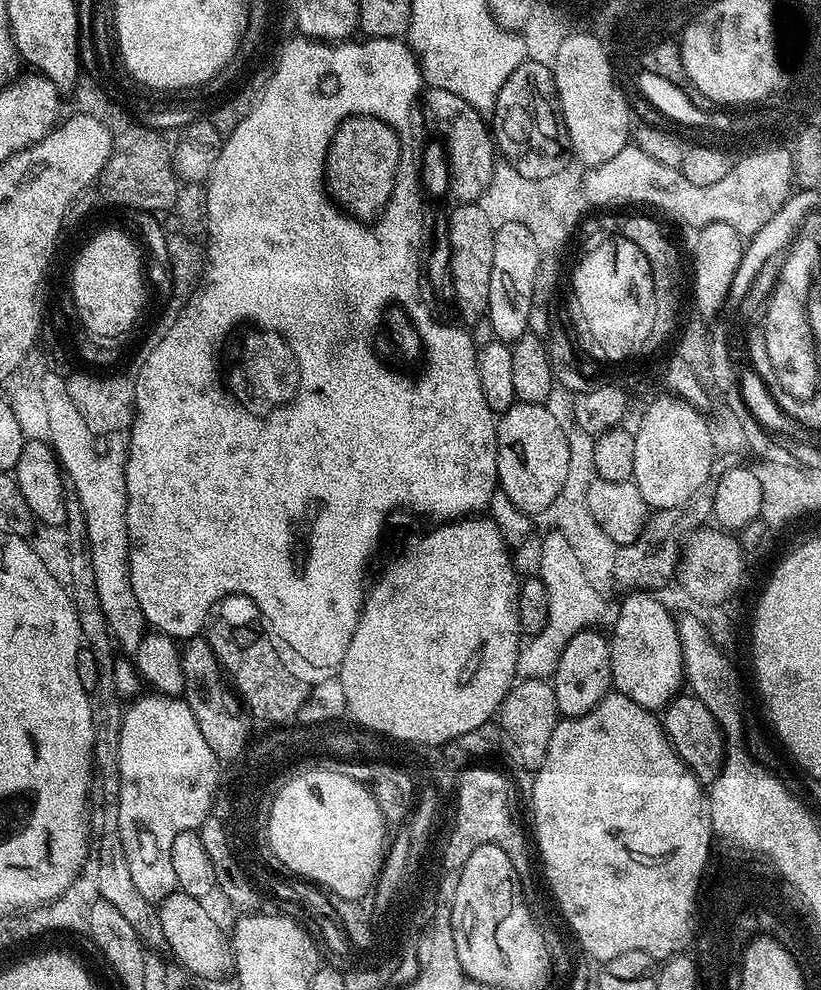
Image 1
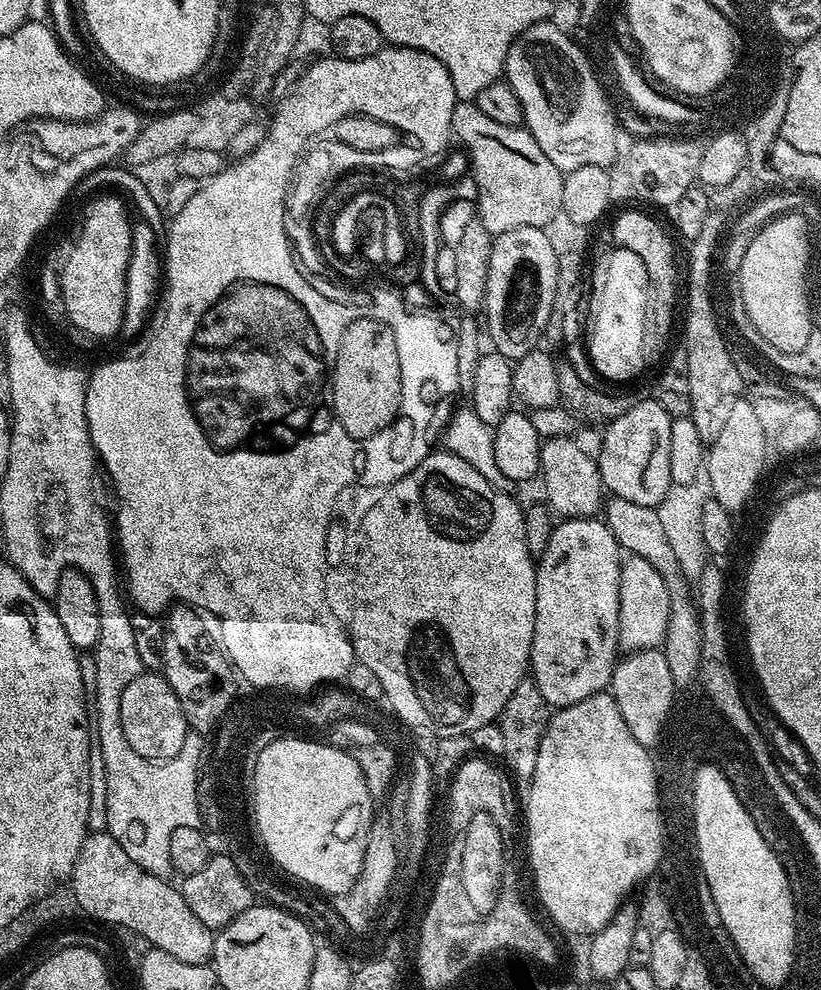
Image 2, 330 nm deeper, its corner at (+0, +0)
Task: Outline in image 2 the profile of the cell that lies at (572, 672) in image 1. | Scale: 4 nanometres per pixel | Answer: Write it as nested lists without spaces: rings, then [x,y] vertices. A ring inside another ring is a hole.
[[[561,519],[550,534],[550,546],[536,564],[536,613],[530,676],[536,681],[542,698],[553,709],[574,706],[594,694],[605,691],[612,683],[612,671],[618,663],[620,648],[620,566],[622,549],[603,519]]]

